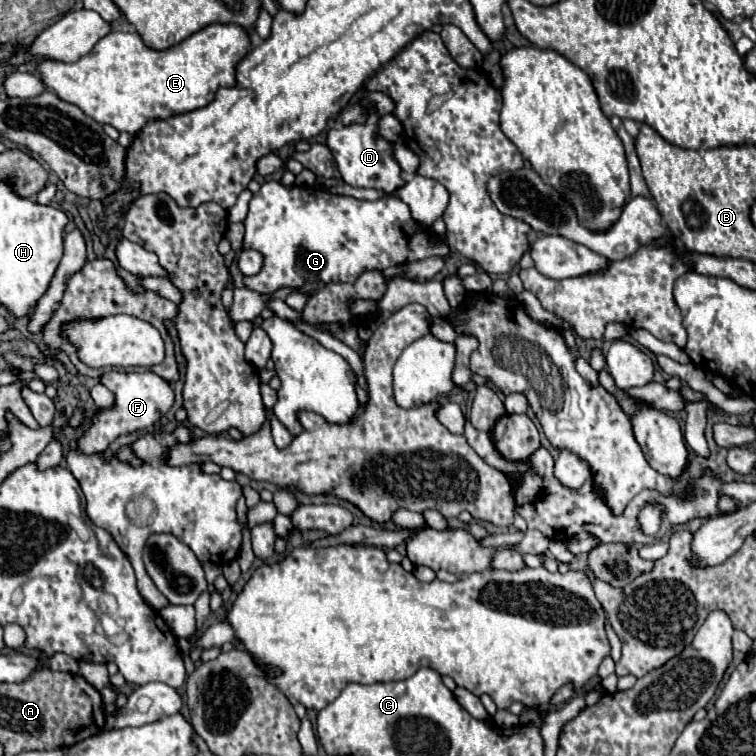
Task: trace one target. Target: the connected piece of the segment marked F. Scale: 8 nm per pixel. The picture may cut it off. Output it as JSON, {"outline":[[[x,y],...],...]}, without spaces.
{"outline":[[[110,371],[110,373],[102,375],[100,381],[102,381],[102,385],[108,385],[108,389],[116,395],[116,399],[114,399],[112,407],[100,409],[100,411],[96,411],[92,415],[88,429],[78,439],[76,449],[80,449],[80,453],[88,453],[88,455],[100,453],[110,443],[114,443],[118,437],[152,427],[174,405],[172,387],[152,371],[142,371],[142,373],[138,373],[138,371],[130,371],[130,373],[126,373],[126,371]]]}

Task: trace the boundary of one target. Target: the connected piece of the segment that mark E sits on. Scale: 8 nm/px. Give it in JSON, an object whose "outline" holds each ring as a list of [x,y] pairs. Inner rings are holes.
{"outline":[[[234,23],[208,25],[166,51],[156,51],[146,47],[138,33],[112,31],[104,39],[100,39],[88,55],[80,57],[78,61],[64,63],[54,59],[42,59],[36,69],[44,85],[52,89],[62,101],[78,105],[88,117],[92,117],[102,125],[108,123],[118,131],[136,135],[148,119],[164,119],[170,115],[200,109],[214,99],[220,87],[232,87],[236,83],[234,65],[248,53],[248,45],[250,45],[248,33]]]}

